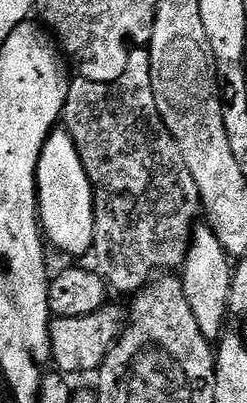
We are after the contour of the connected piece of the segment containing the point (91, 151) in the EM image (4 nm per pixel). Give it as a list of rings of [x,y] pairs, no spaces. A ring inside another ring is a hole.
[[[149,51],[131,52],[124,74],[111,84],[71,79],[64,120],[70,123],[70,137],[74,139],[94,191],[92,256],[98,259],[96,268],[102,279],[113,291],[115,288],[118,292],[137,294],[155,278],[181,269],[200,220],[198,186],[193,171],[188,170],[188,162],[184,162],[184,154],[180,154],[176,138],[172,138],[168,126],[164,126],[160,118],[156,94],[152,90]]]

